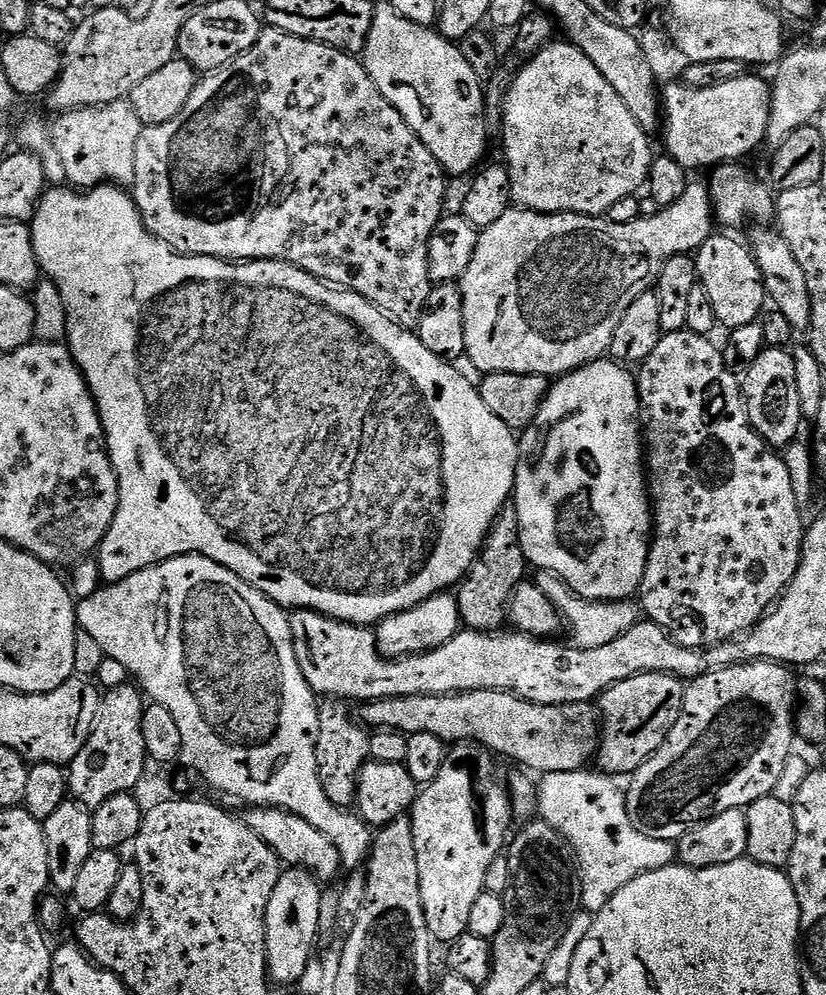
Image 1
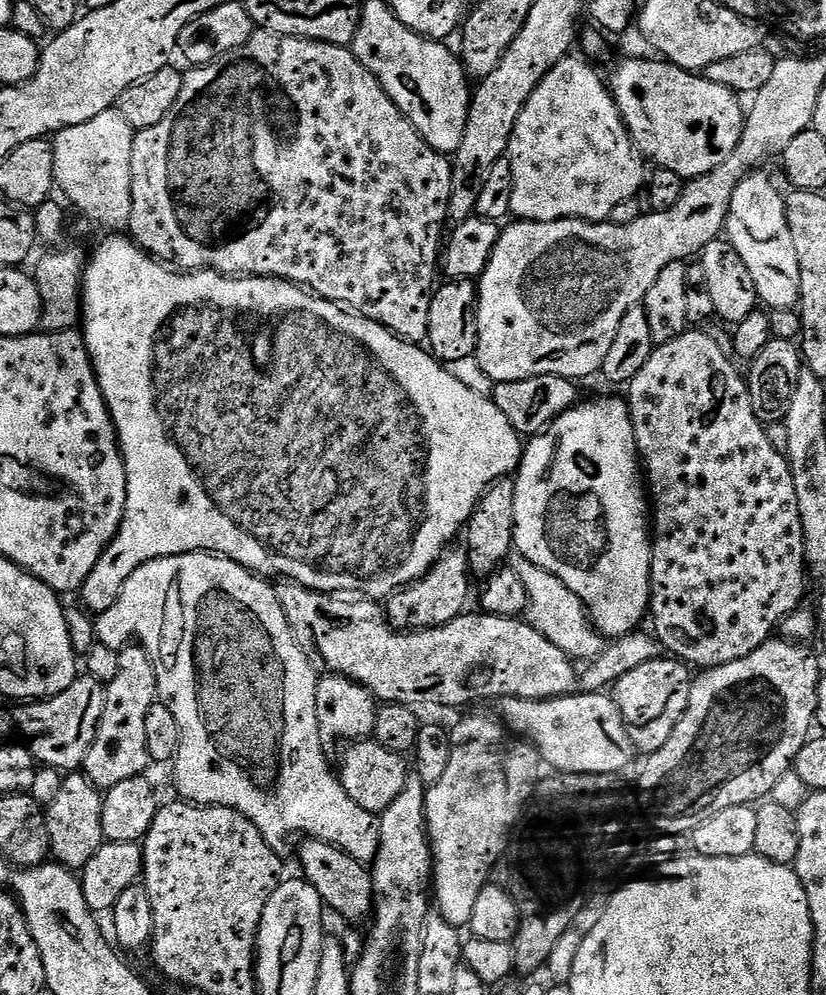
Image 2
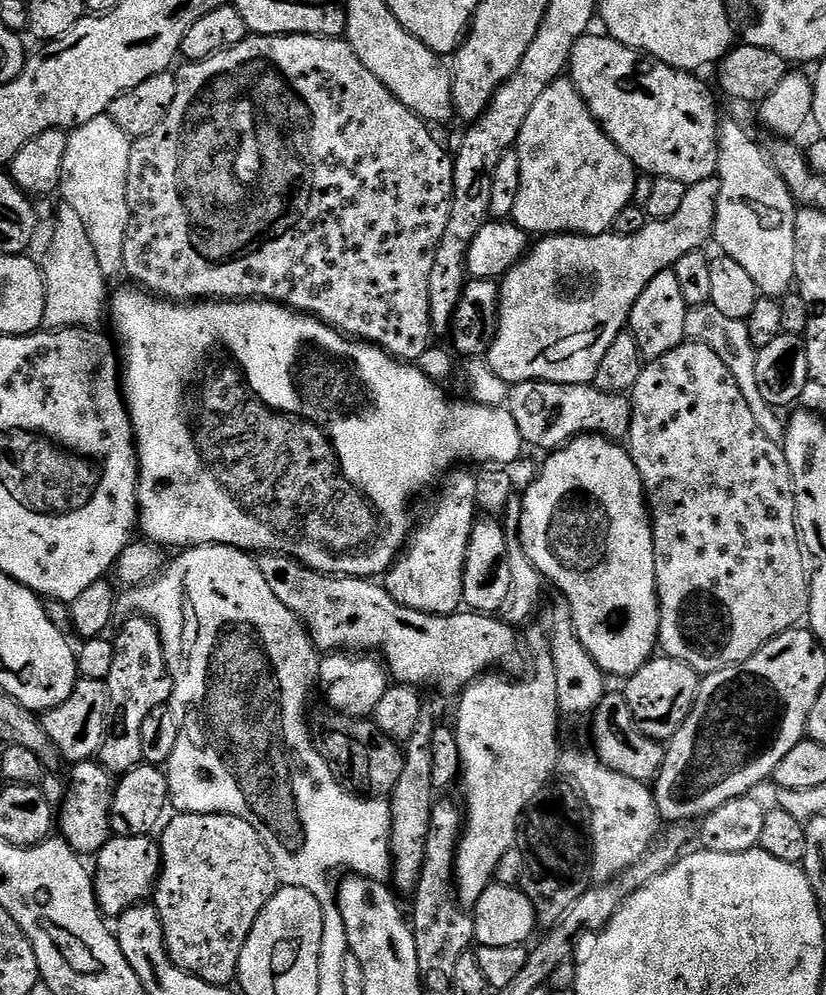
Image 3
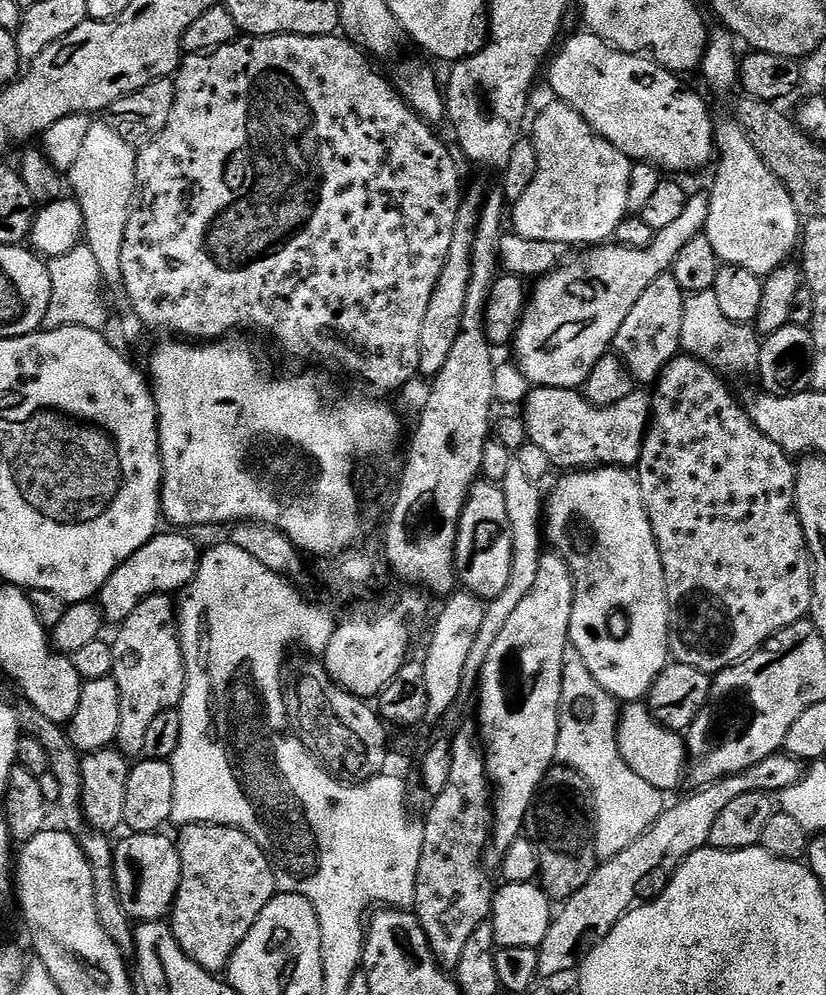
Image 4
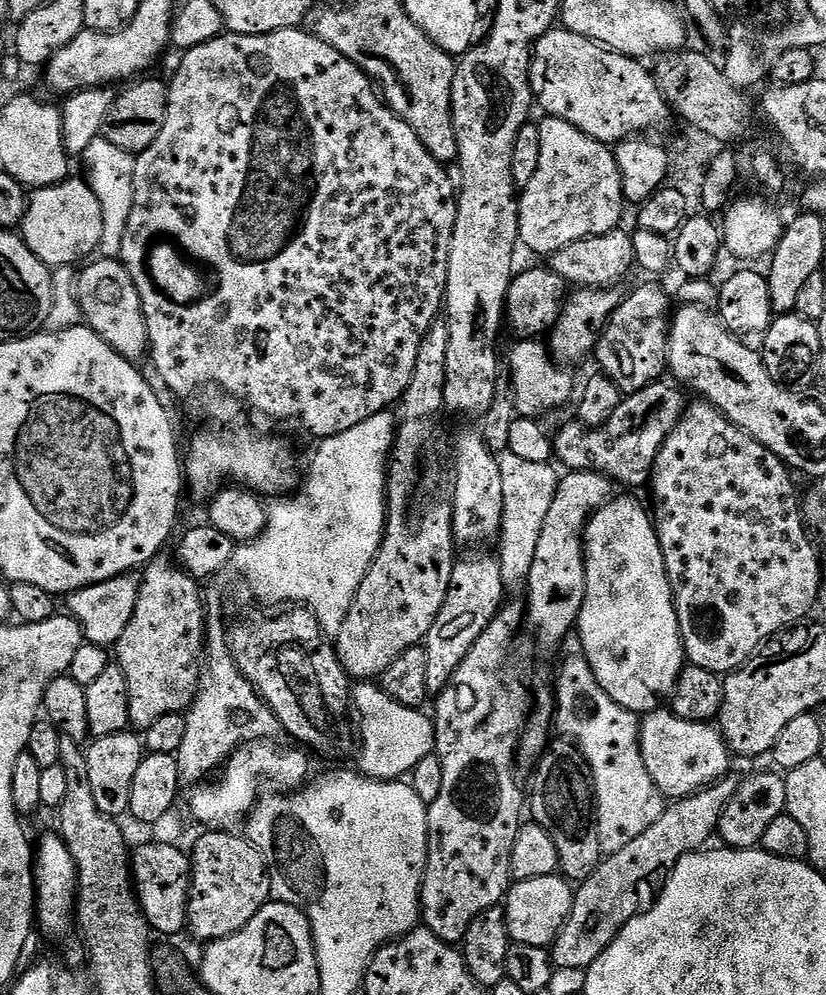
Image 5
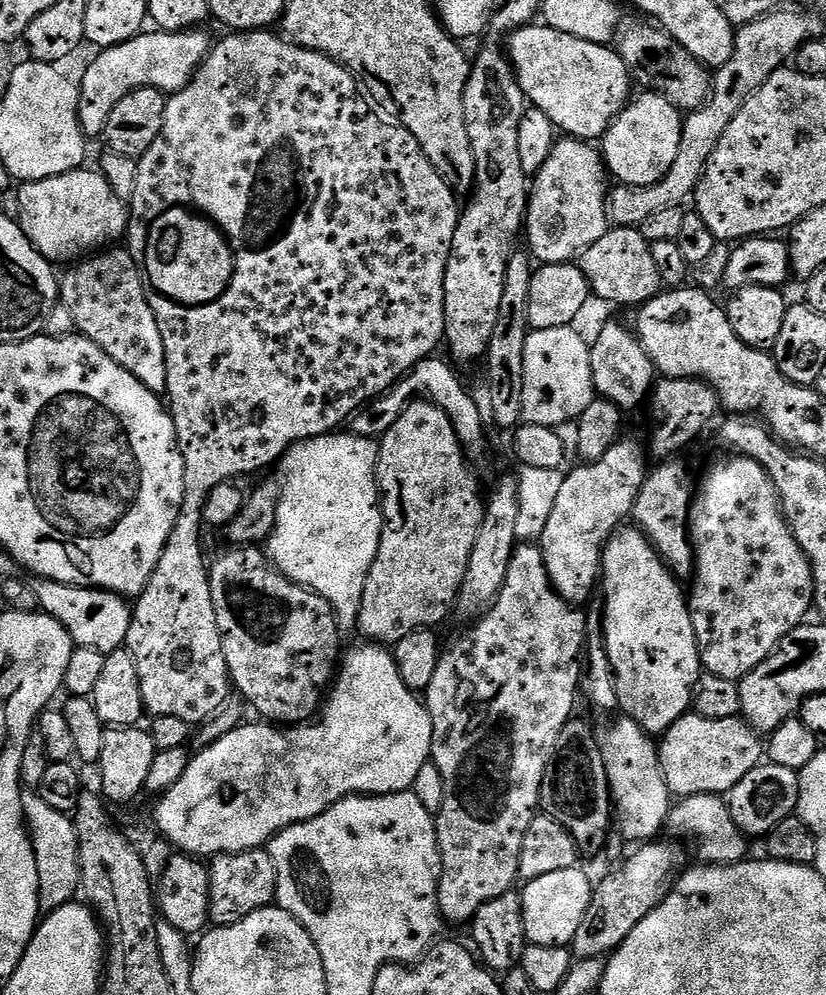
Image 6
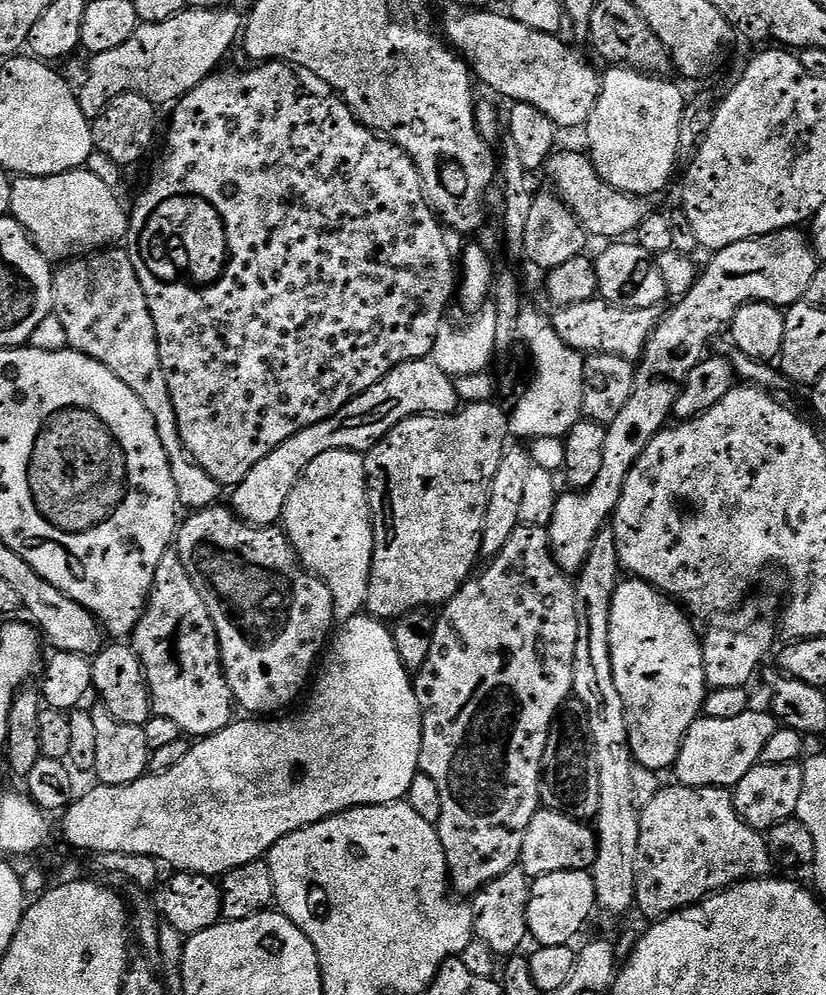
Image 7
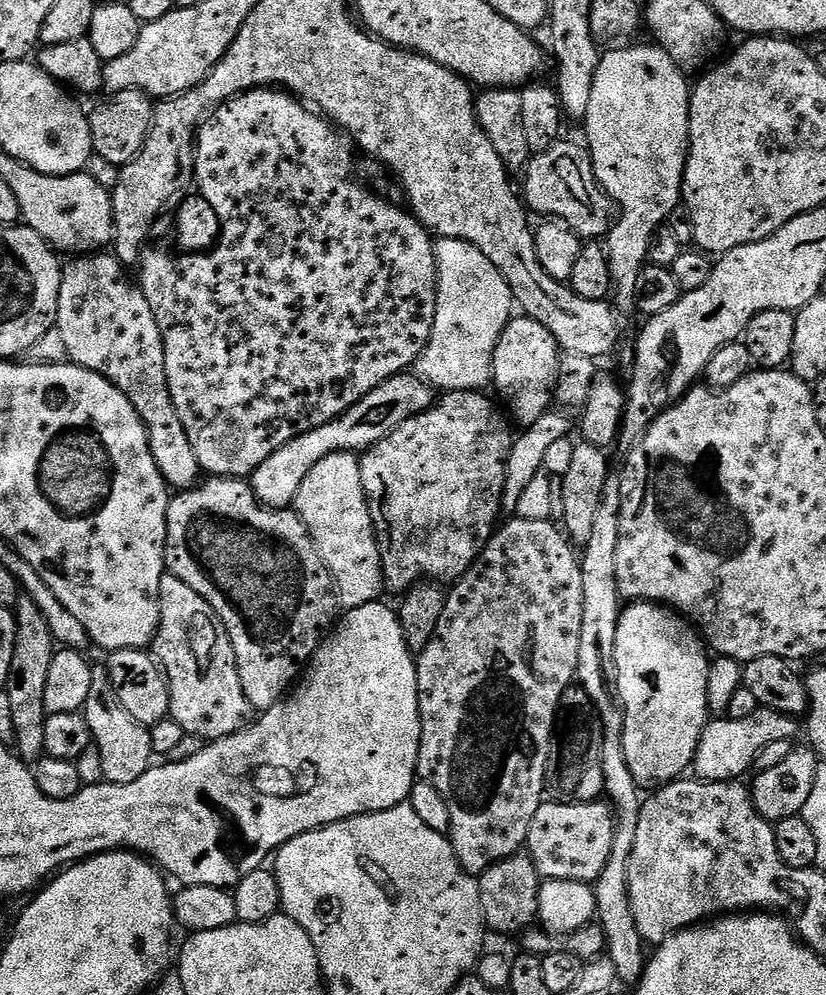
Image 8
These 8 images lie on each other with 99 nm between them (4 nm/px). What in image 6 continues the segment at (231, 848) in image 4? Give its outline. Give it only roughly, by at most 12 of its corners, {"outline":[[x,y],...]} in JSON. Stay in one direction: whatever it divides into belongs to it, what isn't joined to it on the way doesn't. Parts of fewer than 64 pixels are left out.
{"outline":[[267,851],[210,860],[213,925],[233,924],[276,899]]}

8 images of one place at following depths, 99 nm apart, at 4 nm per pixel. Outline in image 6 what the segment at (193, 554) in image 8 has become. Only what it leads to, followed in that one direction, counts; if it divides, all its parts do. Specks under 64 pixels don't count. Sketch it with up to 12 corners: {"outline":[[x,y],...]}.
{"outline":[[256,546],[211,561],[228,679],[257,717],[321,711],[332,603]]}

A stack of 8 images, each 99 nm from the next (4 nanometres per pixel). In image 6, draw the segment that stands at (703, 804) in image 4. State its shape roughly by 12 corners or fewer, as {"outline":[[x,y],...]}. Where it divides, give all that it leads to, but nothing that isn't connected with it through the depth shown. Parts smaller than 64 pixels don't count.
{"outline":[[641,843],[593,887],[573,957],[604,958],[664,899],[672,844]]}

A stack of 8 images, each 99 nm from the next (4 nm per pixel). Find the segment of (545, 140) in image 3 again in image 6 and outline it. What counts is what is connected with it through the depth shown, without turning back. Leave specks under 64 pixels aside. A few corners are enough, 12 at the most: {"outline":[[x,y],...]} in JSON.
{"outline":[[557,139],[530,184],[527,251],[575,261],[610,230],[606,165]]}

